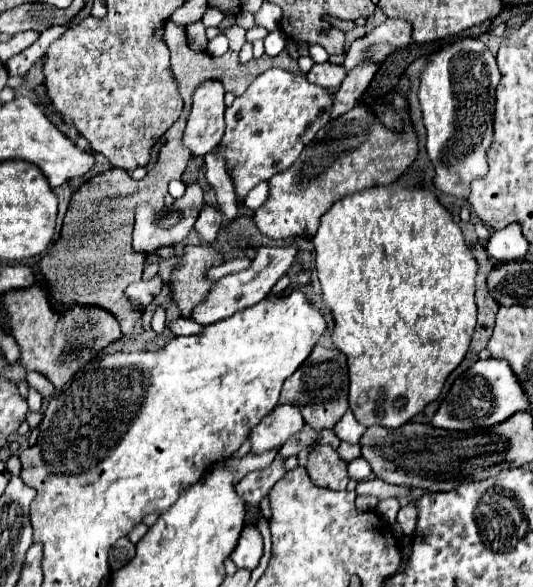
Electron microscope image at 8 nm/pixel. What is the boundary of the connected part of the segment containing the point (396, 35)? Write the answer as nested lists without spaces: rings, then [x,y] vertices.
[[[388,18],[378,28],[368,32],[364,38],[358,38],[350,44],[346,50],[344,70],[350,72],[362,62],[374,62],[382,64],[392,52],[404,48],[410,44],[410,26],[408,22]]]

